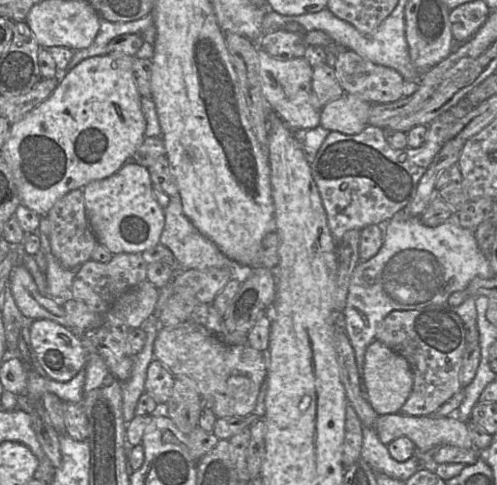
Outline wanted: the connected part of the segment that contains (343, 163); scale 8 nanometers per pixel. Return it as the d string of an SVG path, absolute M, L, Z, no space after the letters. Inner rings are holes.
M472 82L457 91L452 99L447 102L447 109L452 107L427 126L425 141L419 148L394 149L386 142L384 130L371 125L367 125L361 133L356 135L346 135L335 131L329 132L309 165L337 246L348 231L360 231L369 225L384 225L397 212L406 208L413 201L420 179L443 144L451 139L451 128L474 109L472 103L468 100L468 96L458 105L457 103L478 84L478 82Z

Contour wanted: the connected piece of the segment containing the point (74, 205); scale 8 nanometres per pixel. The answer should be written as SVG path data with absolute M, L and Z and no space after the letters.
M82 189L72 190L60 198L50 209L46 217L47 236L50 242L51 252L64 268L79 269L83 263L92 259L92 252L99 242L88 222Z

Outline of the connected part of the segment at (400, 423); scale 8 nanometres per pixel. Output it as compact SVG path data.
M402 412L396 414L379 415L373 426L379 440L388 445L399 437L410 439L416 446L418 454L427 454L442 445L451 445L465 449L474 448L469 434L468 422L458 417L441 417L434 415L408 416Z

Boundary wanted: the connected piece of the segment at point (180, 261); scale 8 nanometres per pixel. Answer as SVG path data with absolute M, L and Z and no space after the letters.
M180 195L170 196L166 208L165 225L160 236L160 243L167 246L174 254L177 265L181 268L207 269L234 269L233 278L242 283L251 273L252 267L241 265L226 257L220 249L205 235L203 235L187 218L183 211Z

